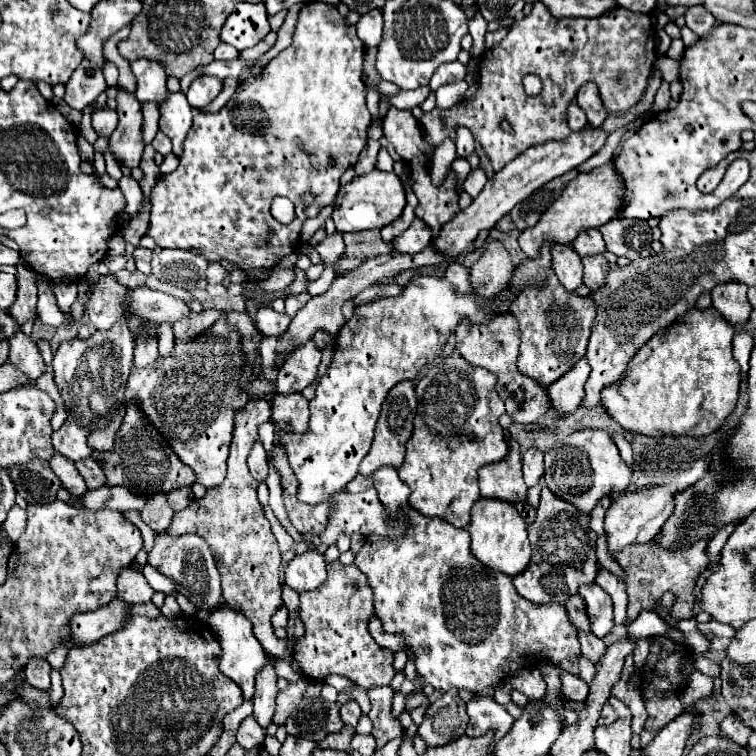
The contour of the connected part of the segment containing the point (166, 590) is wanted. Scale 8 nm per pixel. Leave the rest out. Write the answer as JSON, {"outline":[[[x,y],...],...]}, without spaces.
{"outline":[[[149,564],[143,568],[142,573],[155,591],[163,592],[165,595],[173,595],[176,590],[176,584],[171,579]]]}

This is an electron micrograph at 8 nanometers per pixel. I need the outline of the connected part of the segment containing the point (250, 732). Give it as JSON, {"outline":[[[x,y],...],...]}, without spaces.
{"outline":[[[247,716],[237,730],[237,744],[243,746],[245,750],[249,750],[249,748],[261,746],[263,738],[265,738],[265,730],[261,730],[261,726],[255,724],[253,716]]]}

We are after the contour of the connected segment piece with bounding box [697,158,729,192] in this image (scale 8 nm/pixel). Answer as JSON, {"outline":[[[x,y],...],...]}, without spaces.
{"outline":[[[725,158],[725,160],[719,164],[719,168],[713,168],[713,170],[707,170],[705,174],[701,174],[701,178],[697,180],[697,188],[699,188],[701,192],[711,192],[711,190],[715,190],[715,186],[719,184],[719,176],[723,176],[727,164],[729,164],[729,158]]]}

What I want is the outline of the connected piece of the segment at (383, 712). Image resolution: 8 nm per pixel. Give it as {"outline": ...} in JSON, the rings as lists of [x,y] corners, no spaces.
{"outline":[[[377,686],[377,688],[369,688],[367,692],[371,700],[371,712],[369,712],[369,718],[373,722],[371,736],[375,738],[377,750],[379,750],[389,740],[403,736],[403,726],[401,726],[401,720],[391,712],[391,702],[395,696],[391,686]]]}

